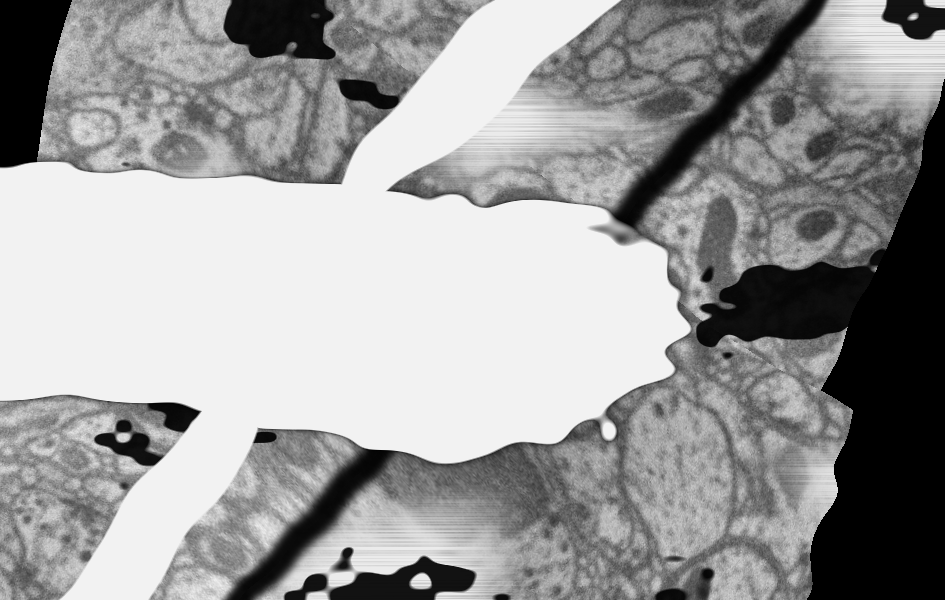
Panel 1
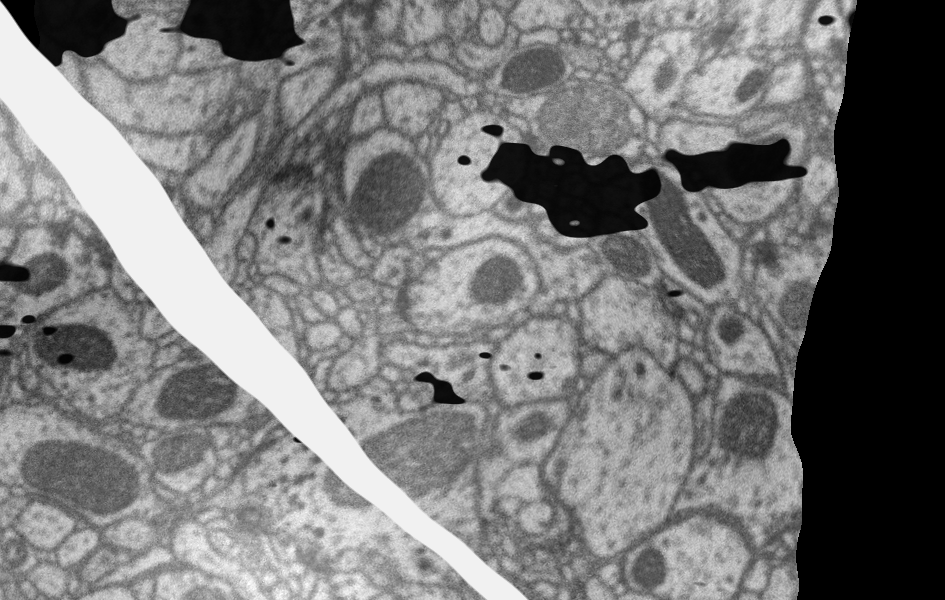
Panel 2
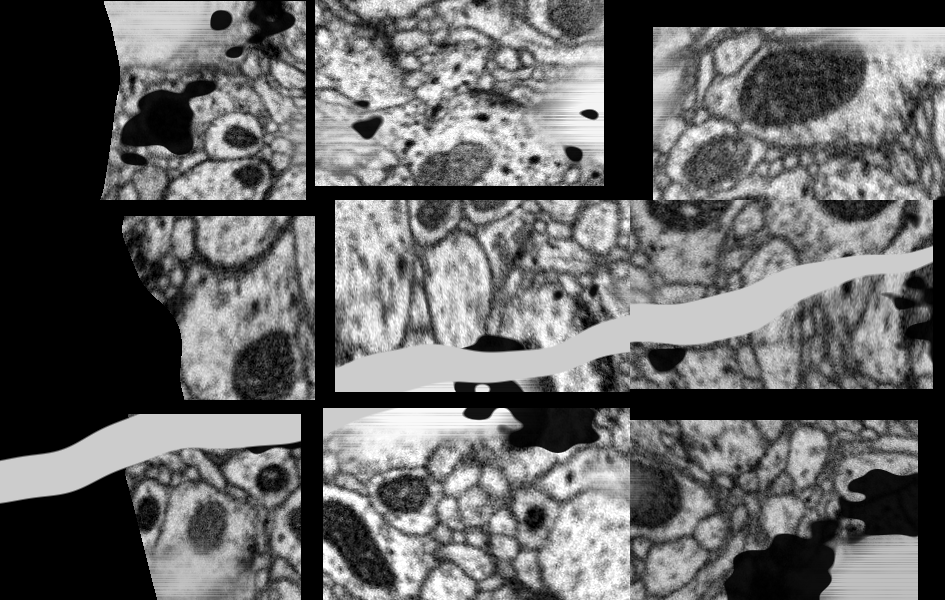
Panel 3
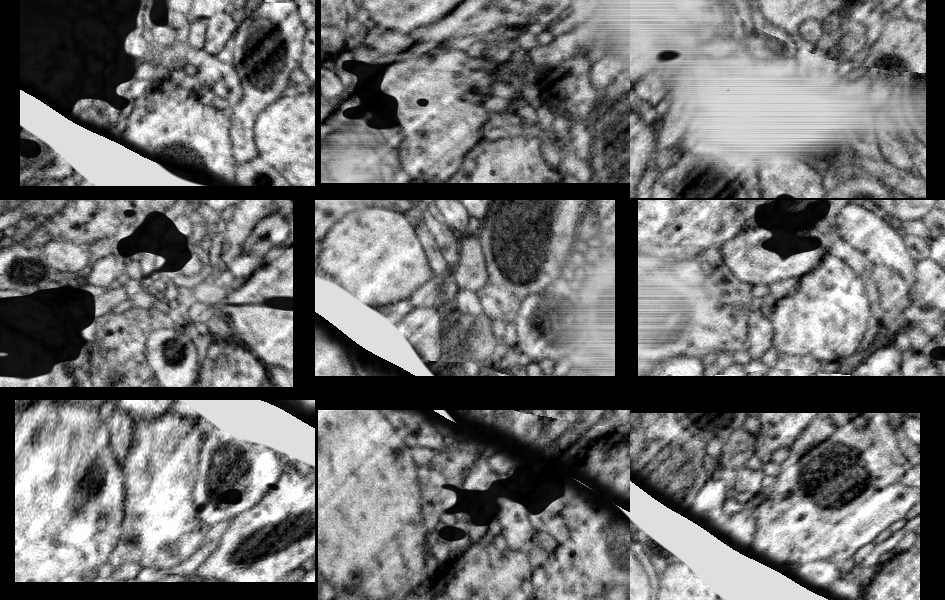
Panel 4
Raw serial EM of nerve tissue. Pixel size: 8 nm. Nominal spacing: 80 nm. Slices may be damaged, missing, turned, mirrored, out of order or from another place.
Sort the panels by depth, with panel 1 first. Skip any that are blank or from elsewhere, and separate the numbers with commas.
1, 2, 3, 4

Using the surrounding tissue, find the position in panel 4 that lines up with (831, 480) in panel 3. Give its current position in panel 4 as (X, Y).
(898, 217)

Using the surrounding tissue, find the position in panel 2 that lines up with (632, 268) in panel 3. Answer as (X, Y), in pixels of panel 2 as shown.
(311, 317)

